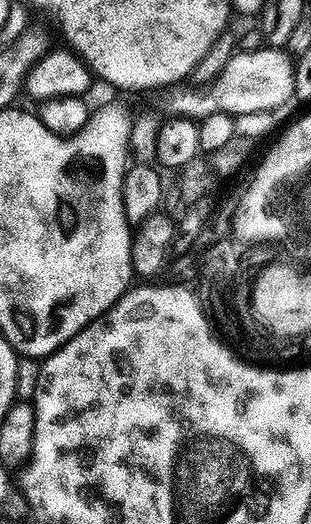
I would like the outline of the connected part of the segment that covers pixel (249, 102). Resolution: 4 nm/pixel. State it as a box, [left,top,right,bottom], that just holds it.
[211,48,295,118]

